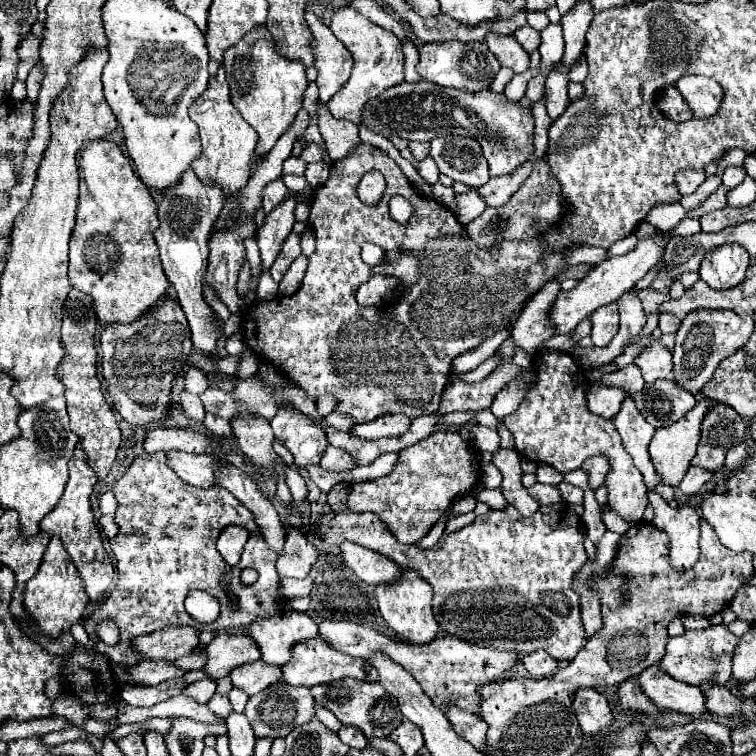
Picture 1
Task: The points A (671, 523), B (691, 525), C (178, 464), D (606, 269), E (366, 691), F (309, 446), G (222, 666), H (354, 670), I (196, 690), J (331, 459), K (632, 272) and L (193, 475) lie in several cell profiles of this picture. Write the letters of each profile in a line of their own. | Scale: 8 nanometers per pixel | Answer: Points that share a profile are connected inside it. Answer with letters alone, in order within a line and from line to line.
A B
C L
D K
E
F
G
H
I
J

